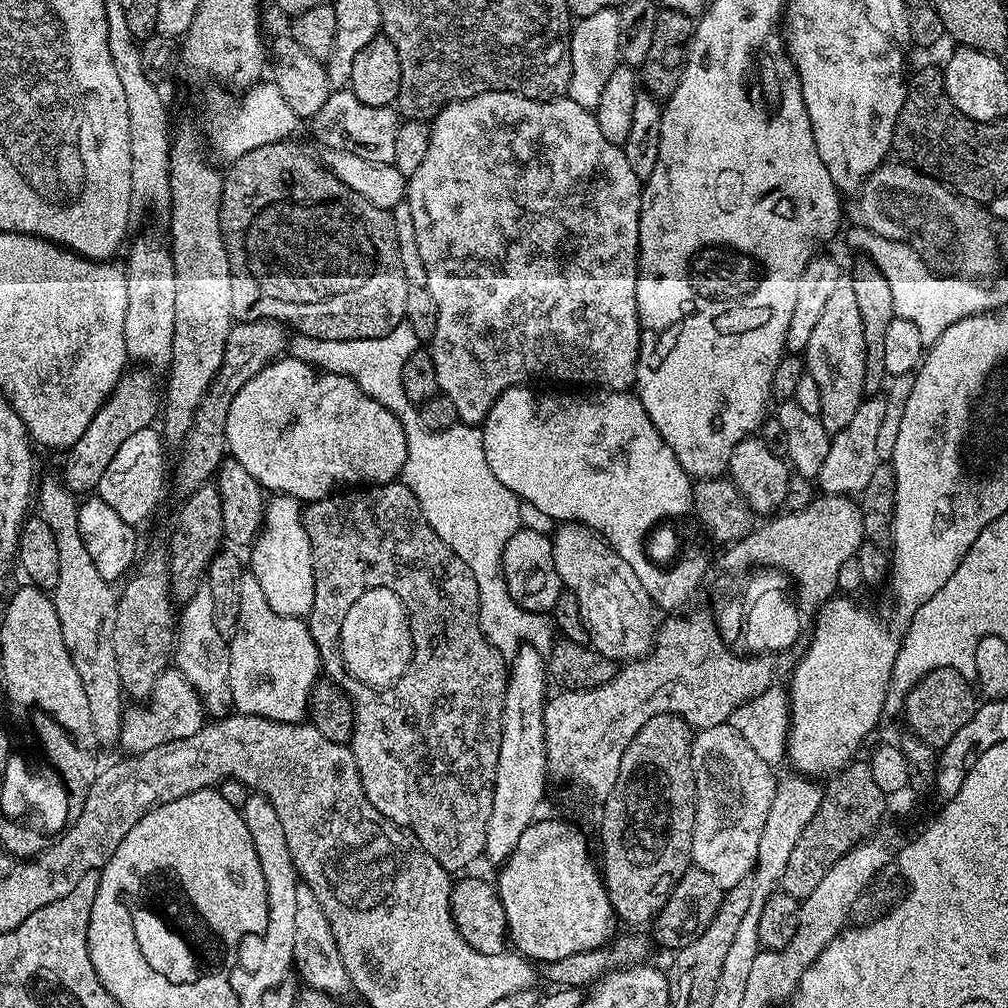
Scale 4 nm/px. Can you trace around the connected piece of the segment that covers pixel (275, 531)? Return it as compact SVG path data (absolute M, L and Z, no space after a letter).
M273 495L264 505L264 527L251 545L252 568L250 575L258 578L270 610L280 616L307 617L314 602L314 566L312 547L306 534L301 501L293 496Z

